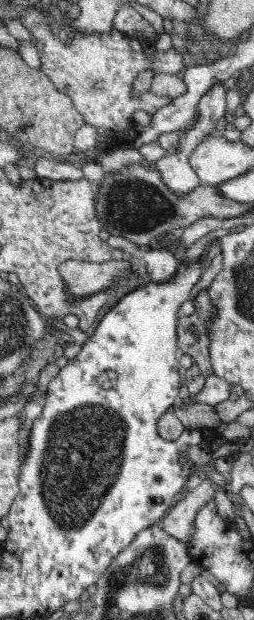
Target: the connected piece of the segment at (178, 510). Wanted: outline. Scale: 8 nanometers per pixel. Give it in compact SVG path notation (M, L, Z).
M206 477L203 481L181 499L158 524L168 535L181 542L191 542L196 533L195 519L200 509L208 505L209 499L215 499L215 486Z

